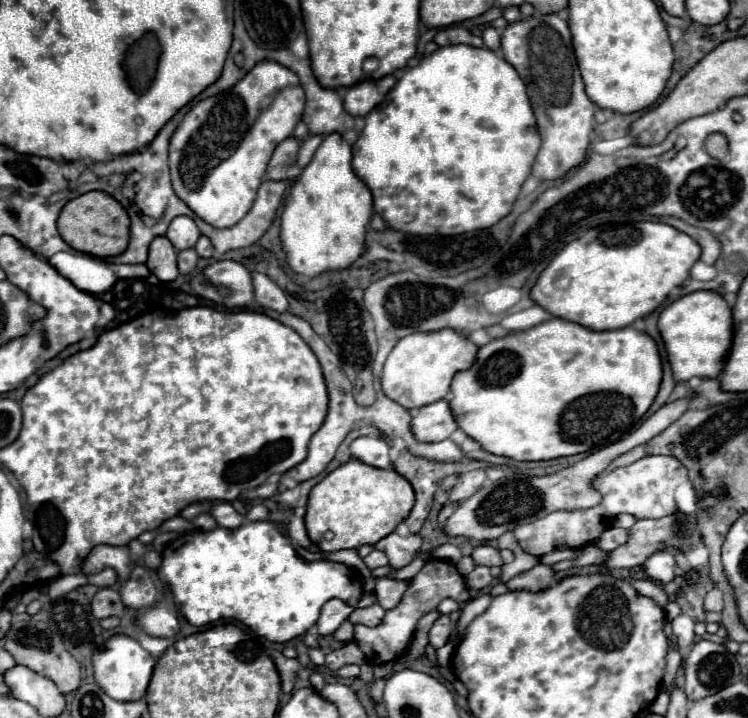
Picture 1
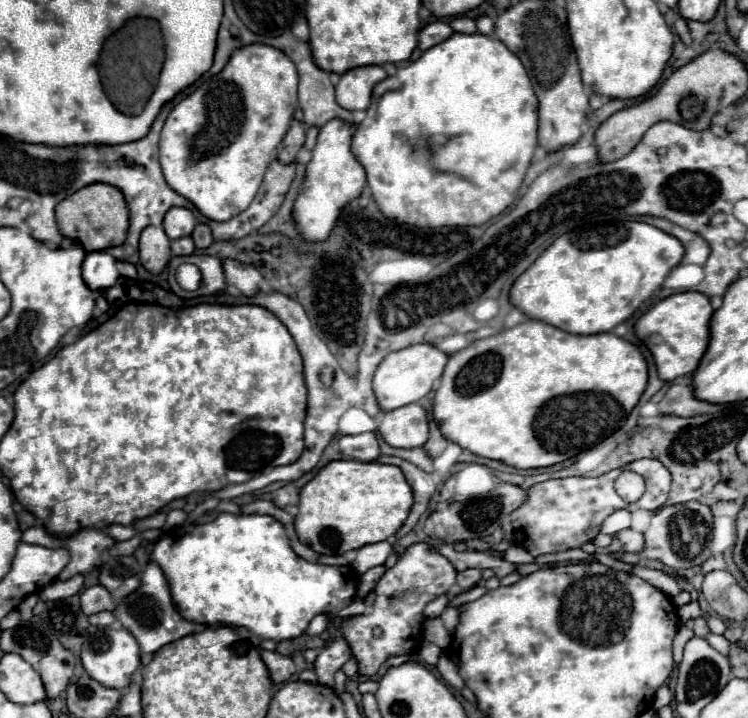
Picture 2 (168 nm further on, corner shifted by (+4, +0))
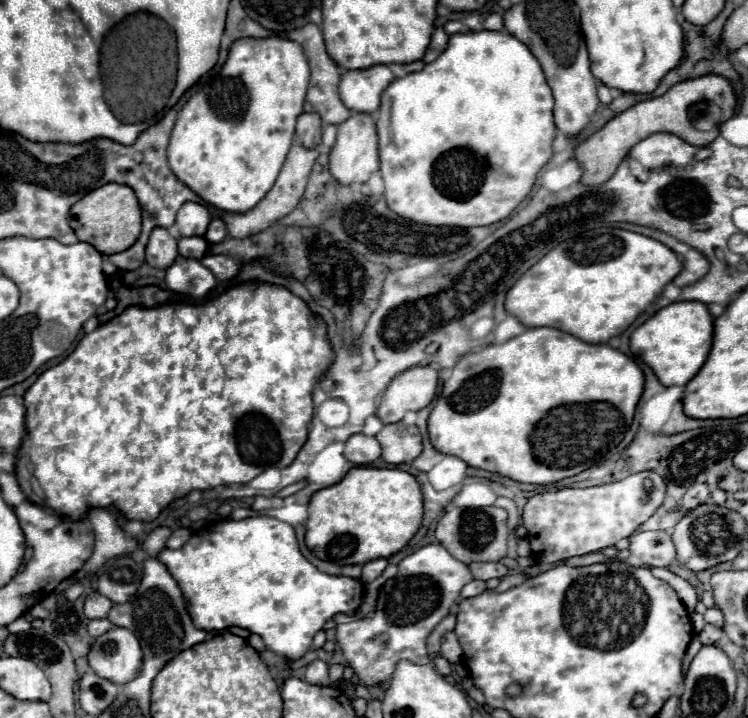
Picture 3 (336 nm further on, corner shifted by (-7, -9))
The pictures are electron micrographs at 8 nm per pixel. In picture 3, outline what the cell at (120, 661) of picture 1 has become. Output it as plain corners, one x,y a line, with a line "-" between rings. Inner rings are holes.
114,626
106,634
94,638
90,654
90,668
114,684
126,684
142,666
142,650
138,638
128,628

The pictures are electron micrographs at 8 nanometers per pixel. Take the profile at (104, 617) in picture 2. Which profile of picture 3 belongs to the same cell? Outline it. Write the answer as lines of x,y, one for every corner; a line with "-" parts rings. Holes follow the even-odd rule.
104,618
104,620
90,620
90,624
88,624
88,634
96,638
96,636
102,636
104,632
108,632
112,626
114,626
114,624
112,624
108,618

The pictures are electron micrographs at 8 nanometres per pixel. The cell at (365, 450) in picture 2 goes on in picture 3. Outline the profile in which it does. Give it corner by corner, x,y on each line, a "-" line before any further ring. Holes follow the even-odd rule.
352,434
344,442
344,456
356,466
364,466
380,458
380,444
376,438
368,438
364,434

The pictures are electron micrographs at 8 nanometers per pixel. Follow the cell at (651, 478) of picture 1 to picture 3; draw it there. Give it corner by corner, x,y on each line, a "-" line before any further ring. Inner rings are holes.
638,472
624,480
592,488
562,488
536,494
526,502
522,514
532,554
542,562
556,564
570,556
582,556
614,546
618,540
628,538
656,512
664,494
664,480
656,472
-
646,478
654,484
650,492
646,492
642,484

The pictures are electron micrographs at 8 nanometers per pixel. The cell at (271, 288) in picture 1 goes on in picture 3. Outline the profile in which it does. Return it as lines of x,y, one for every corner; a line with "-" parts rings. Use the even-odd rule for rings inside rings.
210,254
210,256
204,256
200,262
214,274
218,282
228,282
238,274
238,262
234,262
230,256

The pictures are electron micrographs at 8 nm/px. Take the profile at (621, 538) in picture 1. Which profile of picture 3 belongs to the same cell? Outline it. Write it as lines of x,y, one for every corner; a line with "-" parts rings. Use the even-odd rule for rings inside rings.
664,530
632,534
630,554
636,556
648,568
670,566
676,560
676,548
672,544
672,536

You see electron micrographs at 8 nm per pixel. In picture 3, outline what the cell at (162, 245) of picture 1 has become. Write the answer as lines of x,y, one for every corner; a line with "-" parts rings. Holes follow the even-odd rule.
154,228
146,246
146,262
154,268
168,268
178,256
176,240
170,238
166,228

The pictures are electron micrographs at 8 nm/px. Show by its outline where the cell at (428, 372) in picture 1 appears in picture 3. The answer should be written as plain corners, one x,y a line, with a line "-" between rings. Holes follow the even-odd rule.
414,366
398,374
384,390
376,416
382,424
400,422
406,412
422,410
436,396
438,372
430,366

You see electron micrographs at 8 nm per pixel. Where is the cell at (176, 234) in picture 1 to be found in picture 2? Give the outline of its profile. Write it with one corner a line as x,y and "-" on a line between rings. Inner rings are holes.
171,207
163,219
163,229
169,239
181,239
189,237
195,229
197,221
189,209
183,207

